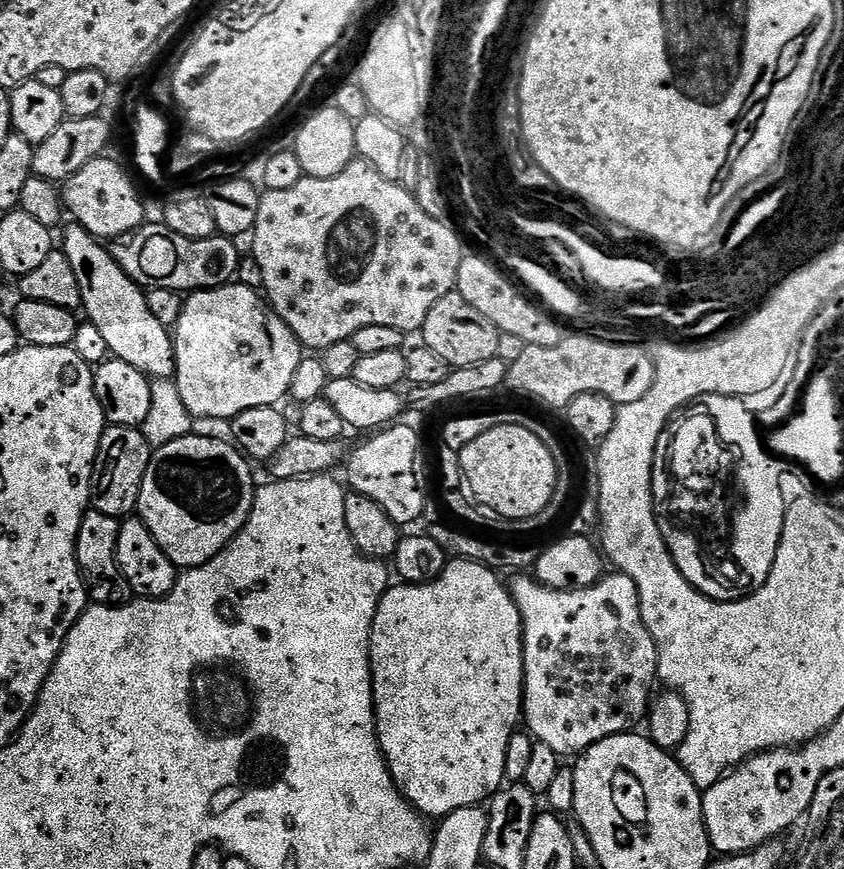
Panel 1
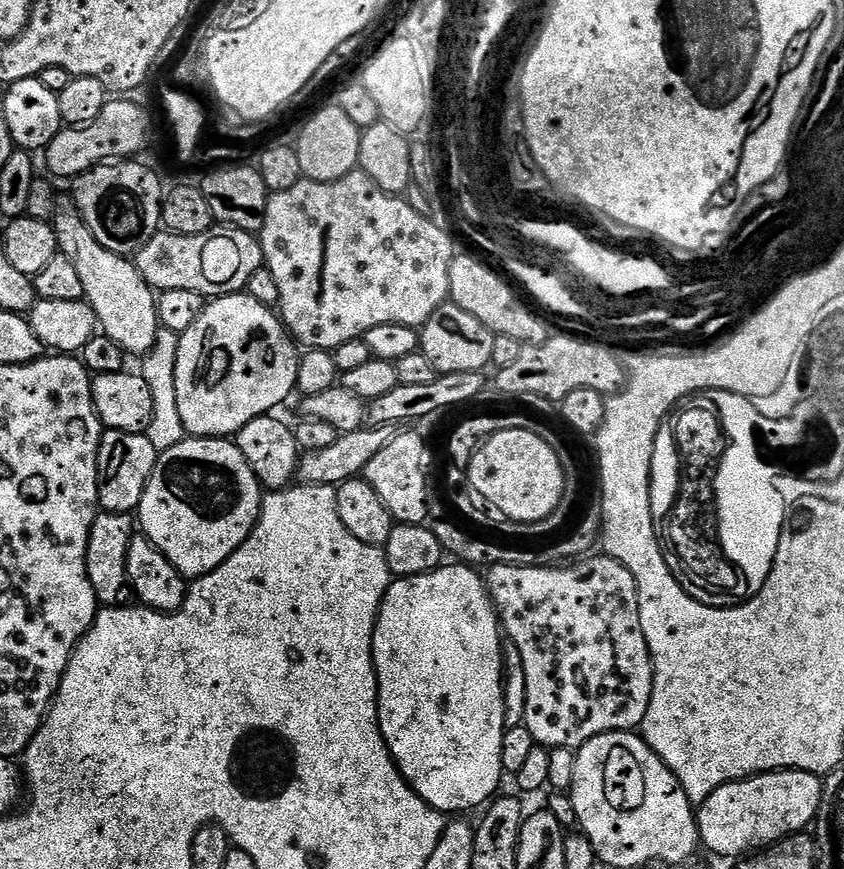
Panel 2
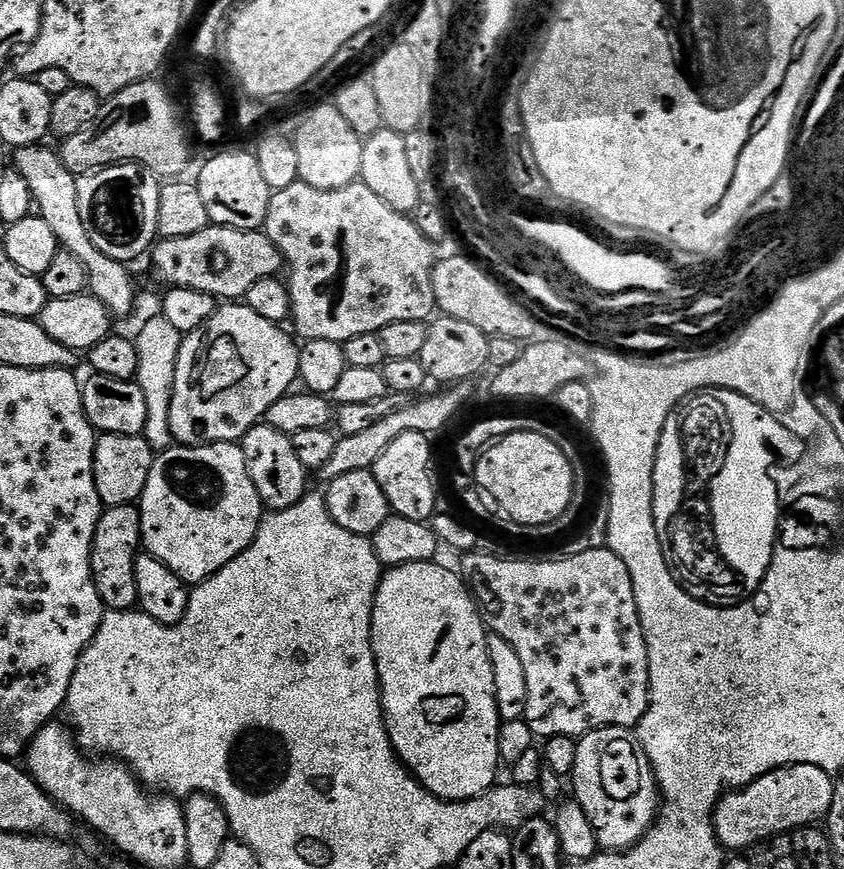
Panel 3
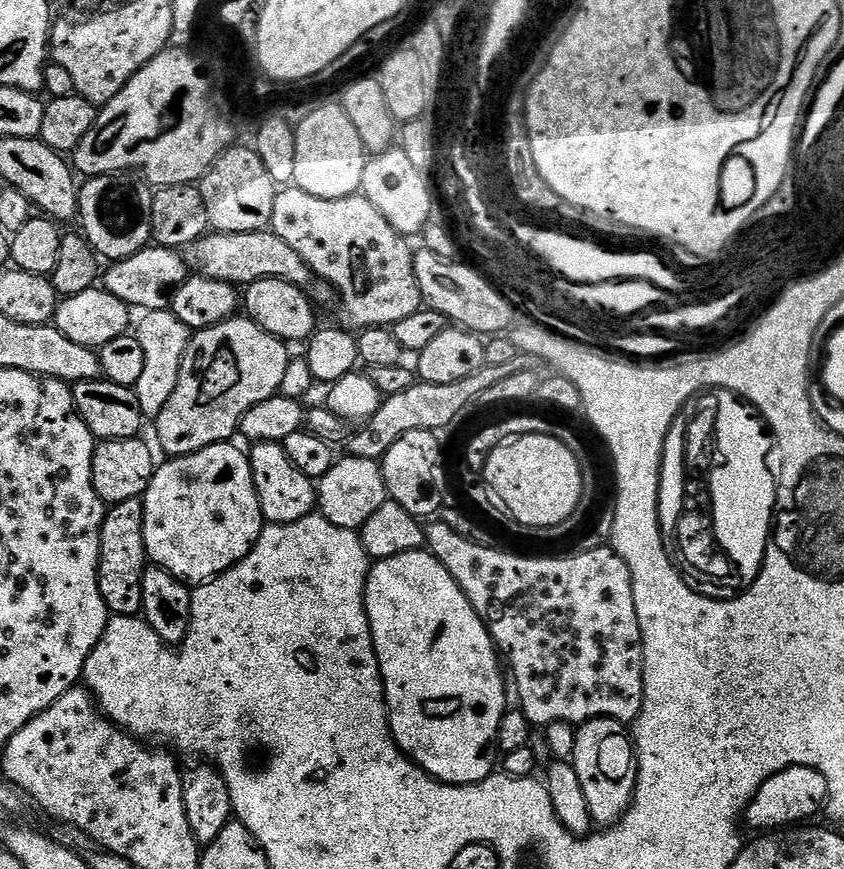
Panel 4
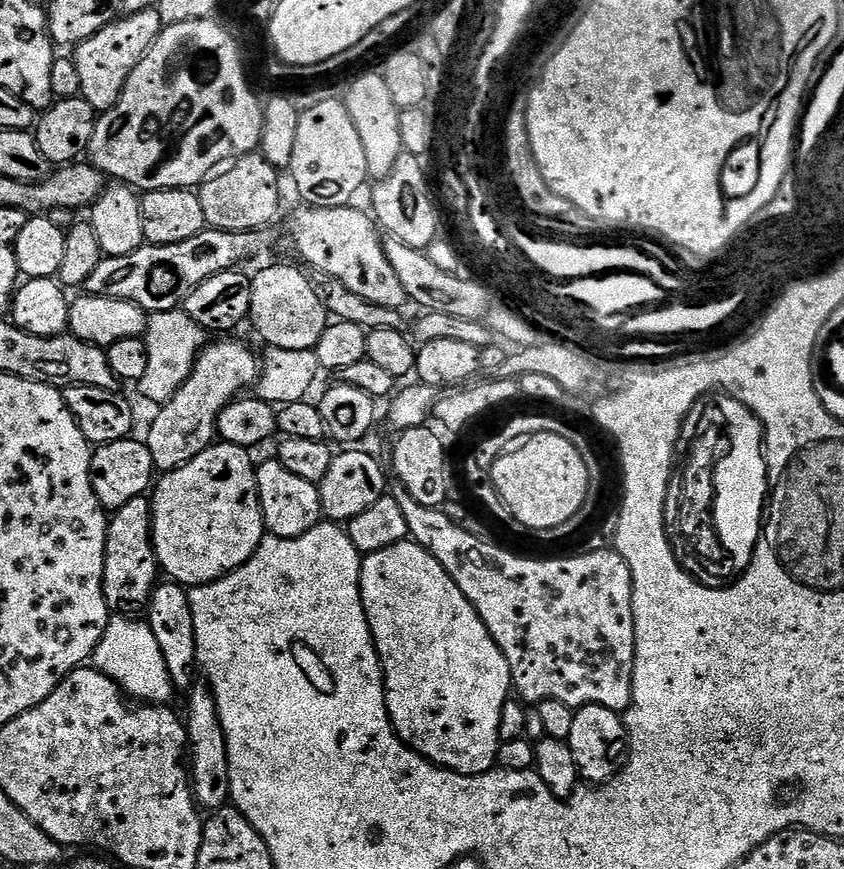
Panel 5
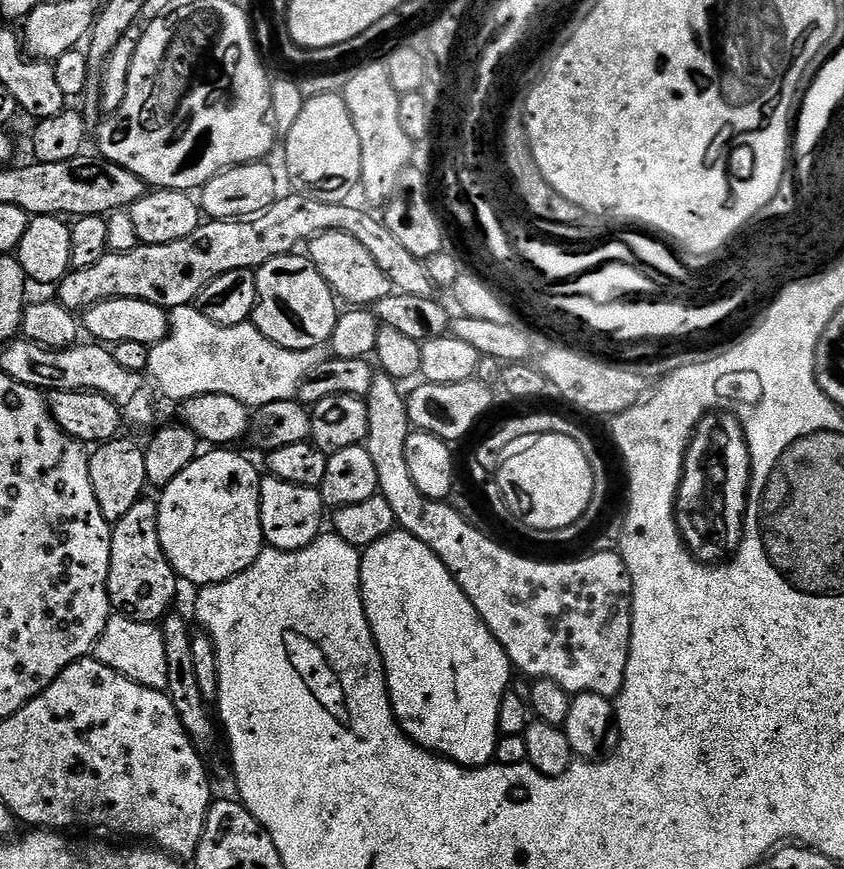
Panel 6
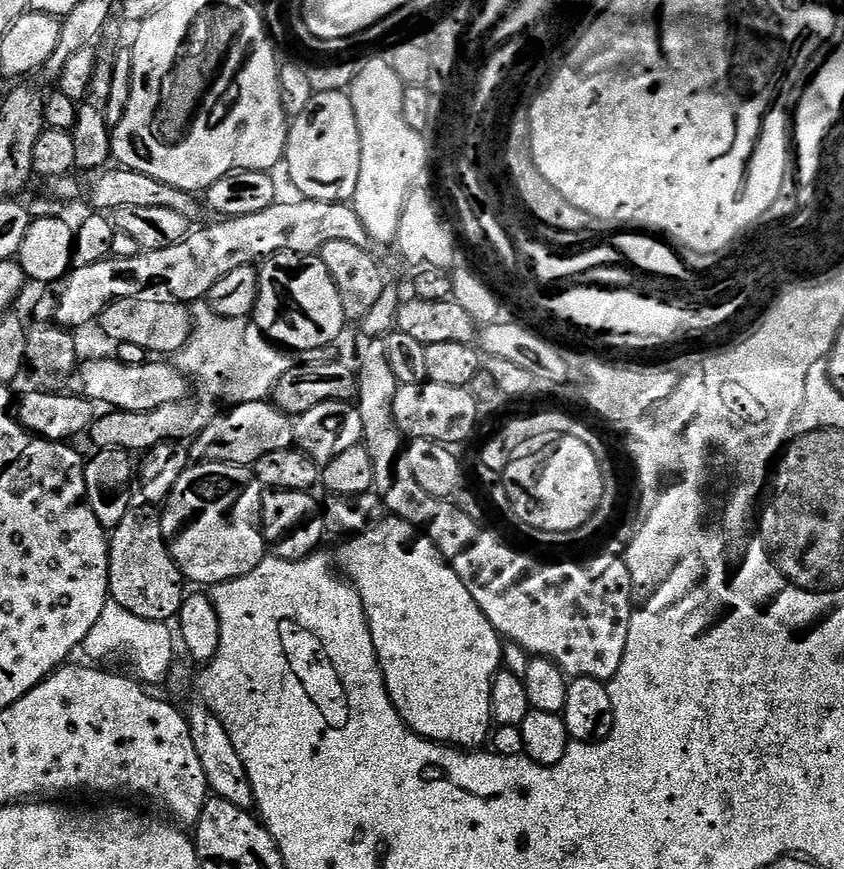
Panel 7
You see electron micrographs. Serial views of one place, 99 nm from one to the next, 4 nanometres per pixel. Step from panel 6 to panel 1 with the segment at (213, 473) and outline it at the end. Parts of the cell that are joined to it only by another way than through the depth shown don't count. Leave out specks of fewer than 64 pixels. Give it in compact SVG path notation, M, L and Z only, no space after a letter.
M199 434L183 436L174 442L166 442L166 446L162 446L153 451L150 466L146 466L146 478L142 478L142 490L140 491L138 502L136 503L136 512L138 513L139 520L146 522L150 534L154 534L154 542L158 542L158 546L162 546L166 558L170 558L170 562L174 562L177 569L187 570L190 568L197 568L206 562L210 562L210 558L217 556L218 553L240 533L242 526L248 520L248 515L252 509L252 503L256 497L256 490L258 487L257 481L252 481L251 466L253 467L235 443L229 442L229 444L227 444L224 440L215 440L212 436L199 436Z

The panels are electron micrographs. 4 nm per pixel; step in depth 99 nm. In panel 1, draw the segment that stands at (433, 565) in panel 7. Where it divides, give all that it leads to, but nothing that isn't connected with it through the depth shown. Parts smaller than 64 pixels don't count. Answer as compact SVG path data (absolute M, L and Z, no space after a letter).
M452 558L437 580L431 580L428 584L400 582L397 583L397 588L396 585L389 587L378 602L378 610L374 614L368 656L372 659L372 701L376 707L376 738L384 751L388 773L394 778L408 803L425 818L443 818L454 810L483 805L495 796L505 783L506 746L510 746L510 738L518 730L524 707L524 627L520 621L518 606L512 600L511 591L506 587L505 581L503 584L496 576L499 575L485 564Z

